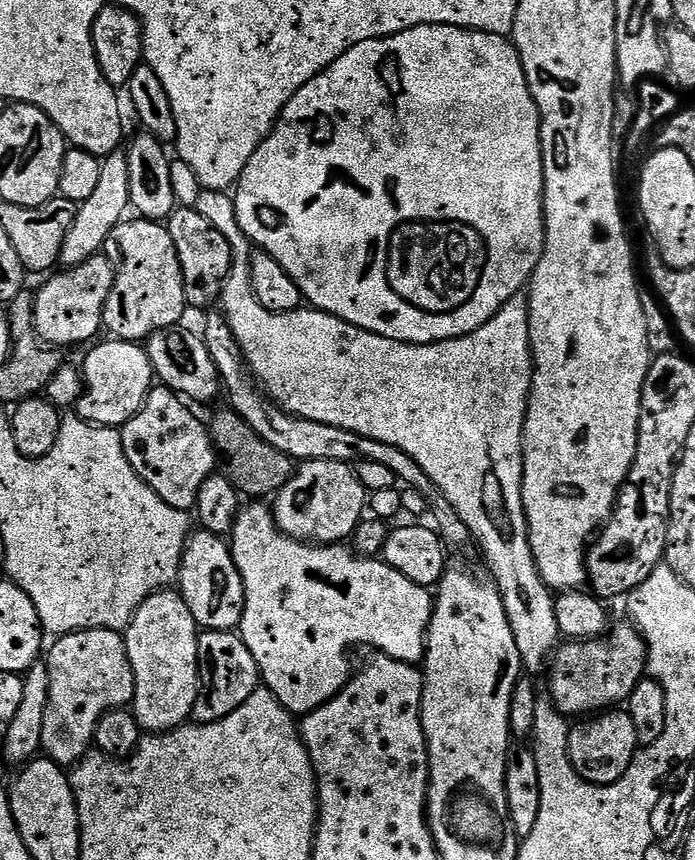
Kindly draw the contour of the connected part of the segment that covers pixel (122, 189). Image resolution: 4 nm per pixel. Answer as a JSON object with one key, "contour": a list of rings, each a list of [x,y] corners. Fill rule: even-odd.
{"contour":[[[124,150],[111,152],[100,162],[100,175],[98,187],[86,202],[79,204],[76,210],[74,224],[66,234],[60,251],[60,264],[65,269],[77,268],[85,264],[92,256],[97,255],[108,241],[108,236],[125,219],[132,199],[130,198],[130,168],[128,166],[128,153]]]}

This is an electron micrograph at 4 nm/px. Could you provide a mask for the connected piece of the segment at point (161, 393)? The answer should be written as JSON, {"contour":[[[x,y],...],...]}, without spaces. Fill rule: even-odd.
{"contour":[[[153,386],[148,397],[144,399],[144,405],[119,429],[122,450],[130,466],[134,466],[136,473],[156,491],[158,498],[162,498],[180,512],[195,509],[202,482],[206,482],[206,478],[210,478],[218,468],[218,453],[212,445],[207,423],[203,419],[200,421],[187,407],[191,408],[172,389]]]}

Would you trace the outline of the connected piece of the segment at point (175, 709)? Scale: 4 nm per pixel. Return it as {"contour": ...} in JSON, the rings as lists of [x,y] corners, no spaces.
{"contour":[[[172,588],[153,592],[132,616],[124,637],[135,678],[135,698],[130,710],[141,731],[172,731],[191,717],[200,688],[199,633],[199,625],[185,600]]]}

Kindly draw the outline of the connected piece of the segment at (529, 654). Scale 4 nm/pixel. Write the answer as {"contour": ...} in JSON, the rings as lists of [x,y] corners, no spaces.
{"contour":[[[204,190],[195,210],[221,231],[232,247],[232,268],[223,283],[222,312],[260,388],[292,416],[341,427],[366,439],[400,448],[430,476],[430,481],[449,500],[488,559],[491,579],[500,591],[510,630],[514,630],[523,671],[543,673],[562,637],[556,617],[556,596],[538,574],[530,550],[528,519],[522,502],[524,415],[528,413],[528,395],[532,392],[527,295],[510,298],[510,302],[506,302],[490,322],[478,326],[478,330],[433,344],[407,344],[394,338],[382,338],[308,306],[295,312],[271,312],[252,293],[248,269],[250,241],[236,217],[235,199],[228,192]]]}

